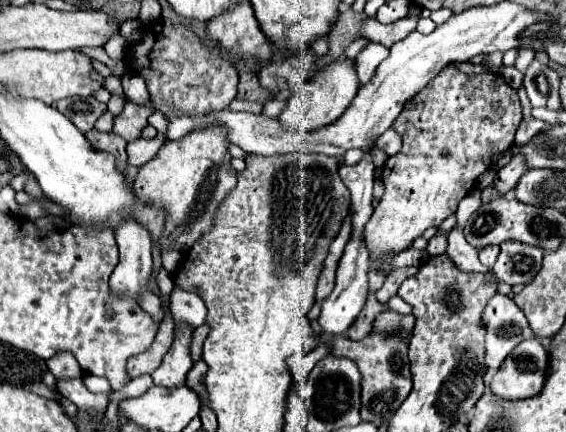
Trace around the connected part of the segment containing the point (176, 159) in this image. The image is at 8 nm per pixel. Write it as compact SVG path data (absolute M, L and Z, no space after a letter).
M202 126L180 140L166 140L158 154L138 170L134 180L136 194L162 206L170 214L160 238L162 248L188 250L212 226L216 208L226 198L228 190L236 186L236 170L230 162L228 144L228 130L224 126Z

